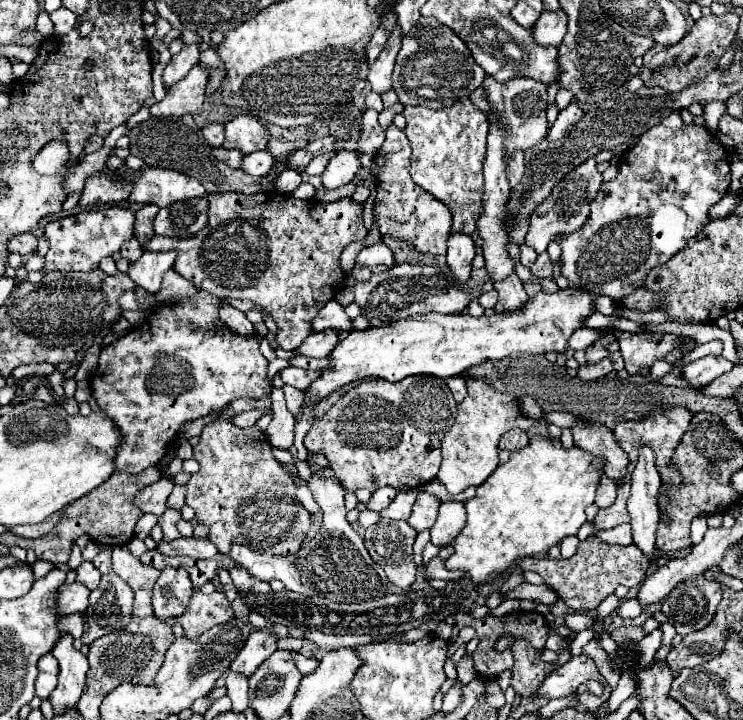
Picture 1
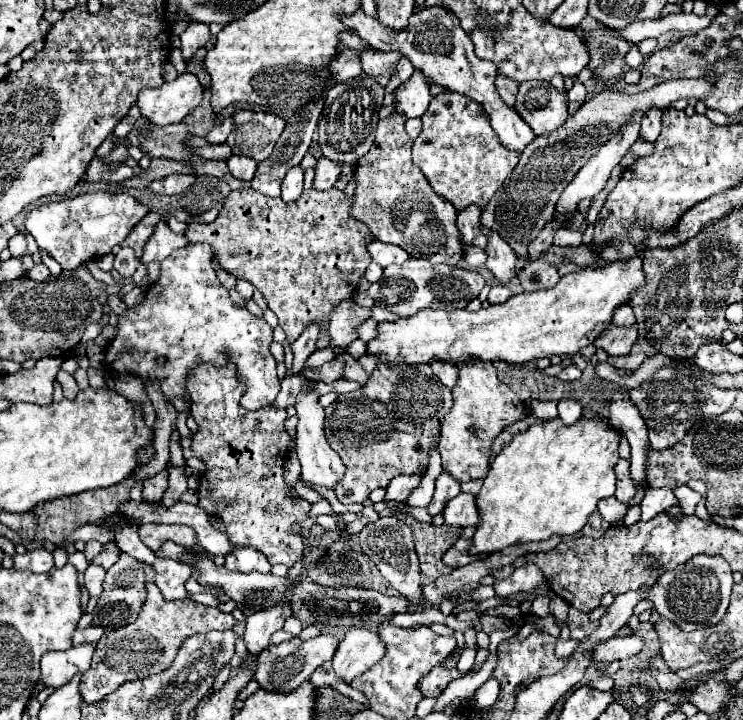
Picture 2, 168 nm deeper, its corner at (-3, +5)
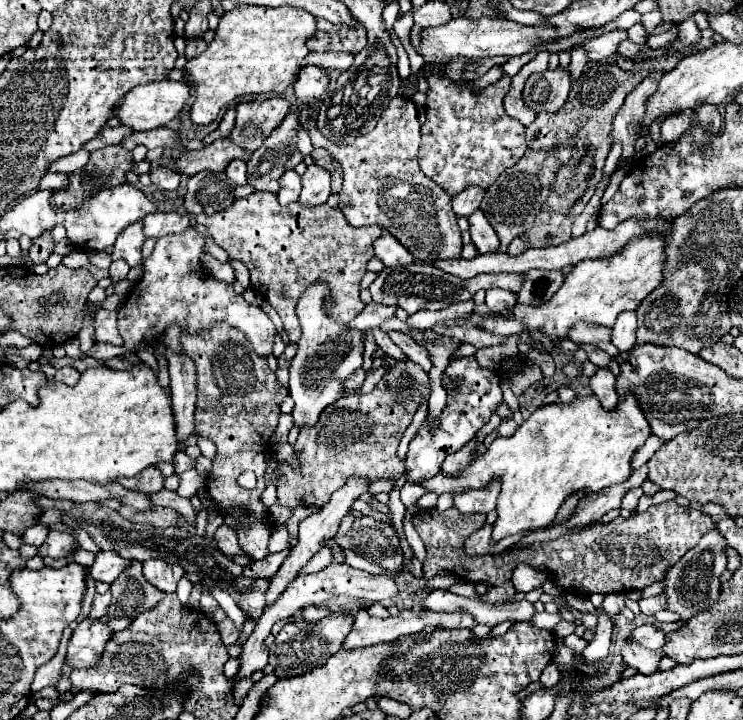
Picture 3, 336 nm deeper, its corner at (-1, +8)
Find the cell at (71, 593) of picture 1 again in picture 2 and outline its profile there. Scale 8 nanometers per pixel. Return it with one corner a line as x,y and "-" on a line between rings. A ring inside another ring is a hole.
90,565
86,575
84,575
84,585
88,587
90,595
100,595
102,593
102,583
106,577
106,569
100,569
98,565

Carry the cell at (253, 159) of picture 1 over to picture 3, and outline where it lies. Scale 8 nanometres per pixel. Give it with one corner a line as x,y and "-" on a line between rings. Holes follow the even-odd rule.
234,160
226,168
226,176
234,184
246,184
246,162
244,160

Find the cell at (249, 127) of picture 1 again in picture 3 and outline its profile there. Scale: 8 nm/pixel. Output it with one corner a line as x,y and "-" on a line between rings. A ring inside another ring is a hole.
272,98
262,102
236,104
236,126
230,140
248,152
258,150
262,142
272,134
274,126
288,114
290,102
284,98

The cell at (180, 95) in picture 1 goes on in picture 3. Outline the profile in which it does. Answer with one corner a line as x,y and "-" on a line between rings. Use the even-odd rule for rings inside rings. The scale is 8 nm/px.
160,80
160,82
136,86
134,90
130,90
130,94
126,94
126,98
122,100
122,106
118,106
118,114
114,114
114,116
124,126
130,126
134,130
160,128
180,114
186,100
190,98
190,92
192,90
184,82
172,82
172,80

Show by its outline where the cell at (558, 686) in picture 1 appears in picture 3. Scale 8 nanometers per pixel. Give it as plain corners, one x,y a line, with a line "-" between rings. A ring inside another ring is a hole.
650,624
634,628
632,634
630,634
630,640
632,642
638,642
640,646
644,646
648,650
660,650
664,646
664,638
666,638
666,634
660,632
660,630
656,630

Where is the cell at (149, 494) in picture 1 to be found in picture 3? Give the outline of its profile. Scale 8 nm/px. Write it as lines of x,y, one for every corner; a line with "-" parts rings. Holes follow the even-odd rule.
150,466
146,470
142,470
140,474
132,476
132,478
122,478
118,480
122,486
126,486
128,490
138,490
138,492
160,492
164,486
164,476
158,470
158,466

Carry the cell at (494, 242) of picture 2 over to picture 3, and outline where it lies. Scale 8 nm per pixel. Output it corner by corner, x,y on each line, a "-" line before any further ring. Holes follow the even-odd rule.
474,212
468,220
470,220
472,244
478,248
478,252
480,254
496,252
500,248
500,240
498,240
494,228
490,226
490,222
486,220
486,216
482,212

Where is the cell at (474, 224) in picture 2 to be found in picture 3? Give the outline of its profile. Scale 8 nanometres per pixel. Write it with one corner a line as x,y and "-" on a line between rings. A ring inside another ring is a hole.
468,186
462,194
452,198
452,206
456,216
470,216
480,208
480,202
484,198
484,190
478,186

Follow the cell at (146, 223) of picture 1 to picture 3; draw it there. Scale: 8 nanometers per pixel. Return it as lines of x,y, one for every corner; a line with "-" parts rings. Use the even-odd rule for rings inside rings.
134,222
130,224
126,230
122,230
122,234
116,238
114,244
114,252
112,252
112,260
126,260
130,266
142,264
142,244
144,244
144,234
142,234
142,222

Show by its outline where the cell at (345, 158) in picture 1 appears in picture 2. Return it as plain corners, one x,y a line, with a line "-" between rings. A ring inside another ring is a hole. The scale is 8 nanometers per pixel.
326,157
318,159
316,165
316,179
314,179
314,189
316,191
328,191
334,187
334,183
340,177
340,163
338,161
330,161

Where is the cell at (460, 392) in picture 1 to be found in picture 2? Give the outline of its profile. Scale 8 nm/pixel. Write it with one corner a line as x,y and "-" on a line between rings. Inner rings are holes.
432,361
432,373
436,373
436,377
448,387
448,389
452,389
454,385
456,385
456,373
458,373
458,369
456,369
456,365
444,365
444,361

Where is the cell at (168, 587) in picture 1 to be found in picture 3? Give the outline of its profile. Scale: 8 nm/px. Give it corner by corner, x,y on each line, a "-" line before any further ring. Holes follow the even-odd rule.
162,560
144,562
144,578
162,592
176,592
176,584
184,574
186,572
182,570
182,566
174,566

